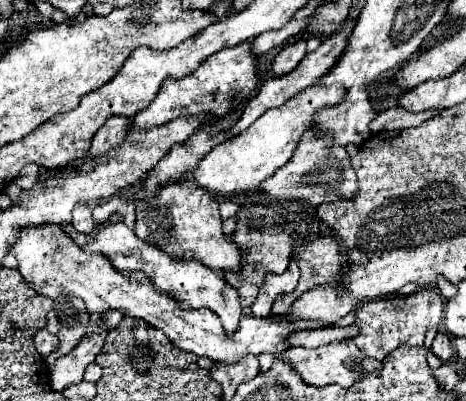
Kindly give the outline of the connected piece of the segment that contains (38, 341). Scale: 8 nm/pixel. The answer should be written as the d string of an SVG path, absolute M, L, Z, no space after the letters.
M40 328L36 334L34 334L34 344L36 344L36 350L42 354L42 356L48 356L56 344L58 344L58 338L54 334L50 334L46 328Z

